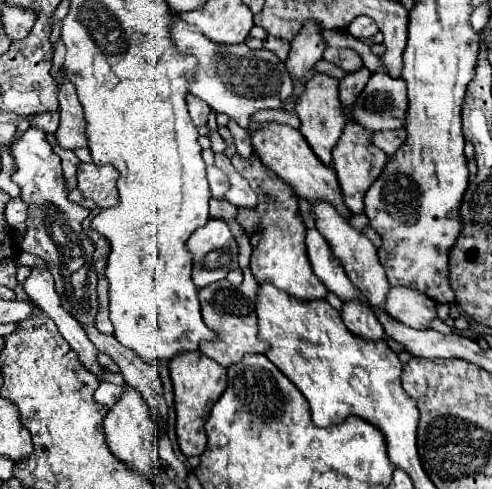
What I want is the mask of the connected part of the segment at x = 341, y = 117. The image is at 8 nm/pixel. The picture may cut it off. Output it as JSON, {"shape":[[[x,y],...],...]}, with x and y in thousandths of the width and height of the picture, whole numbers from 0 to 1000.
{"shape":[[[642,149],[626,170],[618,190],[606,198],[606,219],[602,231],[610,239],[610,272],[618,276],[618,284],[626,288],[626,297],[634,301],[638,317],[659,333],[659,337],[675,337],[675,301],[687,292],[699,256],[703,256],[703,235],[695,227],[695,211],[687,198],[687,166],[659,153],[659,149]]]}

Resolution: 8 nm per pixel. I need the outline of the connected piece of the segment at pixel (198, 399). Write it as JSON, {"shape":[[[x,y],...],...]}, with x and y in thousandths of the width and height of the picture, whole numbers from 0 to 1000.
{"shape":[[[407,718],[358,726],[346,738],[346,771],[354,787],[354,836],[358,836],[358,890],[366,922],[378,935],[411,930],[419,918],[419,881],[415,865],[423,857],[431,824],[455,804],[459,796],[459,755],[411,726]]]}

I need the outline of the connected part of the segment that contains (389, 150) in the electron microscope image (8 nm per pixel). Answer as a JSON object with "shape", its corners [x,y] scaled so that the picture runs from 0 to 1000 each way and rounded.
{"shape":[[[817,264],[764,268],[764,272],[756,272],[752,292],[764,297],[764,301],[772,301],[785,317],[797,317],[797,313],[817,297],[817,284],[825,284],[821,276],[825,276],[825,268],[817,268]]]}

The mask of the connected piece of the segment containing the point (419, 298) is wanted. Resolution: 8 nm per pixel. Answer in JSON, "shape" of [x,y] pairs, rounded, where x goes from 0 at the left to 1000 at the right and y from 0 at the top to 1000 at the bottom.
{"shape":[[[793,587],[785,636],[829,669],[874,669],[874,656],[886,648],[886,620],[841,591]]]}

